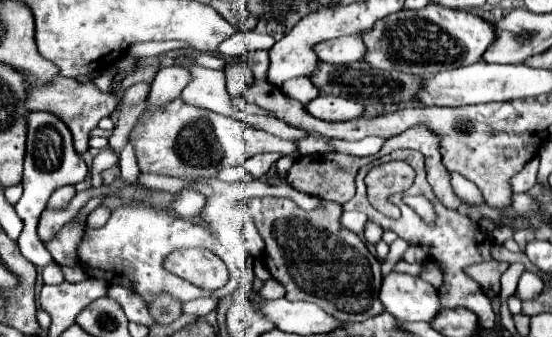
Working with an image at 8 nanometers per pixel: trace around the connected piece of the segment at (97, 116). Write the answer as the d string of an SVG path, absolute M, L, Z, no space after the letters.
M146 65L146 67L138 67L134 69L132 73L128 73L116 89L104 93L100 91L94 83L80 83L76 79L68 79L68 77L56 77L52 83L48 85L42 85L42 87L36 87L32 77L26 77L24 79L28 81L30 85L30 91L28 91L28 107L32 111L46 111L46 113L52 113L56 115L58 119L62 119L66 123L66 127L72 131L72 137L74 137L74 147L76 147L76 153L78 155L84 155L88 151L88 133L90 129L94 129L98 125L100 119L104 117L110 117L116 109L118 109L118 103L120 103L120 97L136 83L152 83L154 81L154 75L158 73L160 67L152 67L152 65Z

